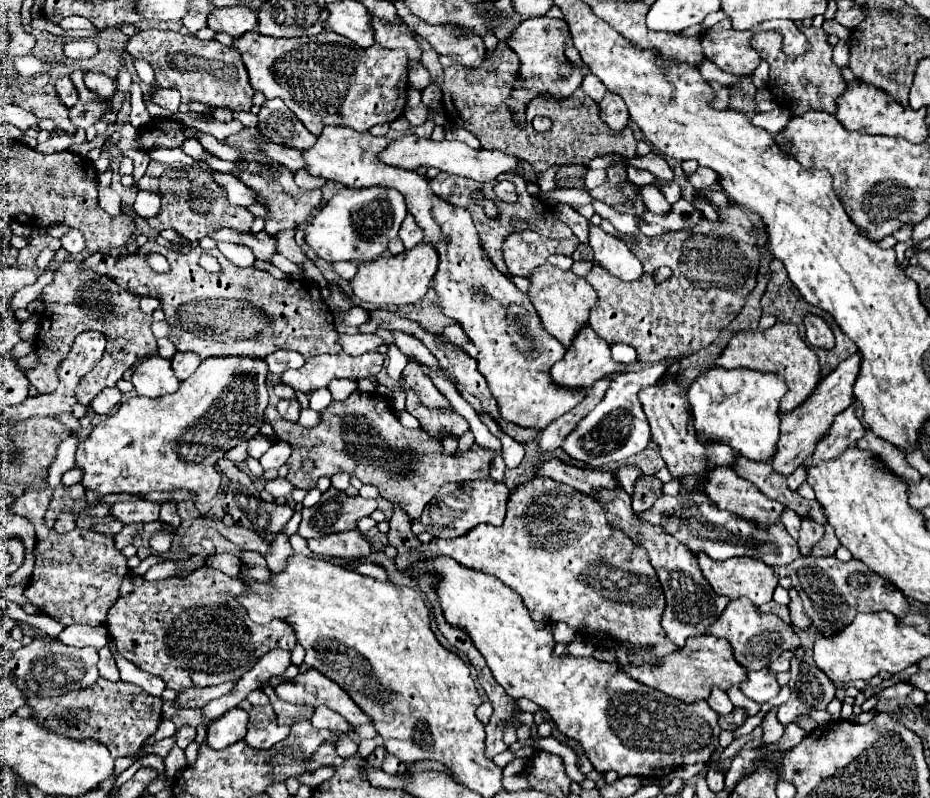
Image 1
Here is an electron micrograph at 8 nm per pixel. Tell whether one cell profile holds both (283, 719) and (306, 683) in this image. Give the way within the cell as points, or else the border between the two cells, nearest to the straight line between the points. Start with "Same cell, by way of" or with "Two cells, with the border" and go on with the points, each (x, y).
Two cells, with the border (275, 688), (276, 695), (279, 695), (284, 701), (289, 701), (290, 703), (295, 704), (311, 705), (315, 708)

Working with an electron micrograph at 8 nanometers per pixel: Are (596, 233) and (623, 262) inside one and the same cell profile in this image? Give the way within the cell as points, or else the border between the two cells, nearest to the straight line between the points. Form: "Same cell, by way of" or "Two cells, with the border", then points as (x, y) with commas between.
Same cell, by way of (598, 234)

